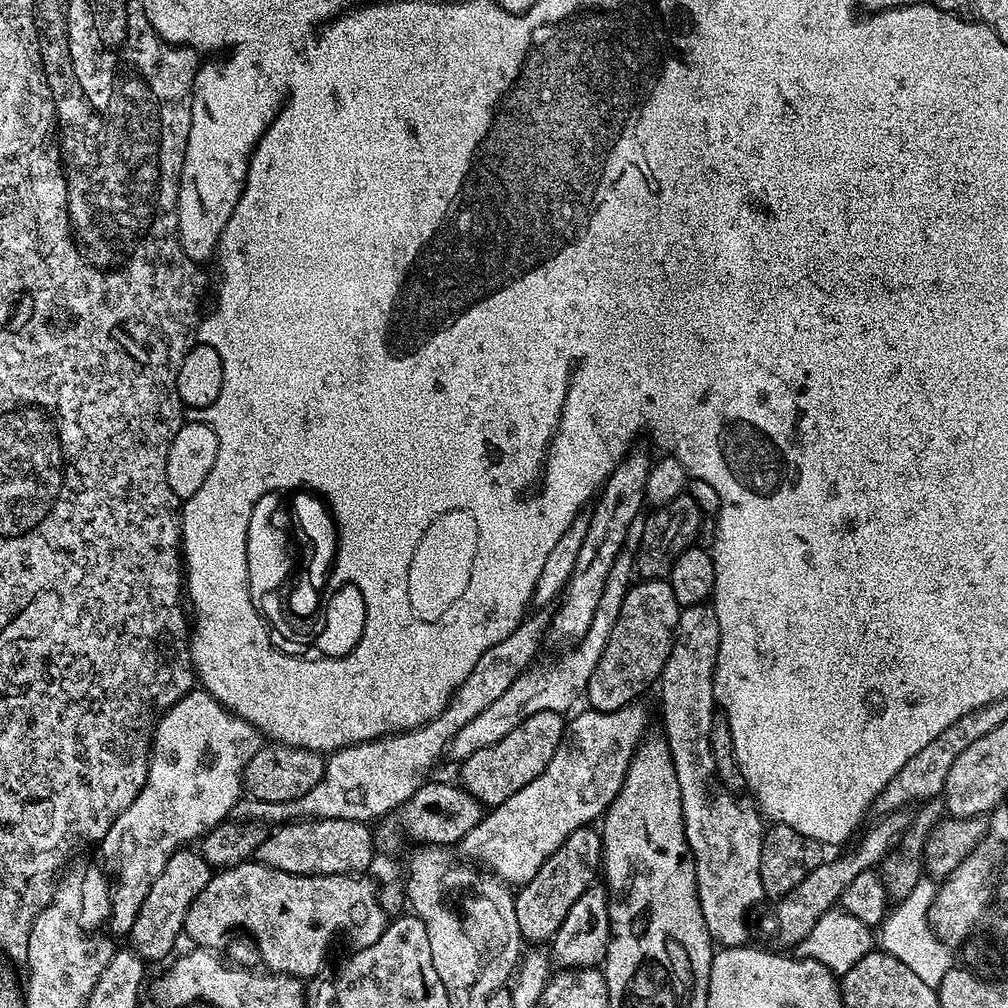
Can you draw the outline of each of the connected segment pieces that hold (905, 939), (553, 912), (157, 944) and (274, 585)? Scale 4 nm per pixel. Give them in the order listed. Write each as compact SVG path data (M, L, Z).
M921 878L918 886L914 886L914 890L910 890L910 894L906 894L906 898L887 913L878 928L879 947L898 958L898 962L906 962L906 966L910 966L910 970L914 970L914 974L918 974L922 982L933 986L939 986L942 978L946 978L946 974L954 966L953 949L936 937L932 921L928 919L937 889L935 879Z
M585 826L568 835L562 846L544 860L544 865L515 893L520 935L528 942L548 942L562 926L570 906L593 887L602 868L603 837L592 826Z
M181 850L173 854L170 862L166 862L162 874L158 874L154 886L150 888L150 894L146 896L142 910L138 910L138 918L132 927L131 947L138 955L143 956L145 961L152 962L152 960L160 960L163 956L171 954L176 939L184 932L186 914L190 910L194 898L198 898L198 894L202 894L202 890L206 890L213 875L212 865L205 862L199 851Z
M280 492L262 494L258 502L254 502L254 510L250 510L250 527L246 529L246 570L248 571L248 588L252 591L252 599L263 606L271 592L276 592L286 582L286 574L294 571L292 565L292 544L294 548L294 521L287 499L283 500Z

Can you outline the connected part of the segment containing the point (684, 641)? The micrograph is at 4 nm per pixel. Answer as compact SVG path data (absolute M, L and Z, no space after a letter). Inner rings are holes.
M711 603L681 607L676 638L666 658L666 666L660 671L658 687L660 708L664 711L662 735L674 758L674 774L678 774L684 829L696 863L696 893L702 916L717 945L738 948L749 943L748 915L766 896L760 869L766 820L751 795L715 792L712 785L716 780L716 760L718 764L714 751L716 712L718 716L714 674L718 667L716 659L722 656L721 635L718 614Z

